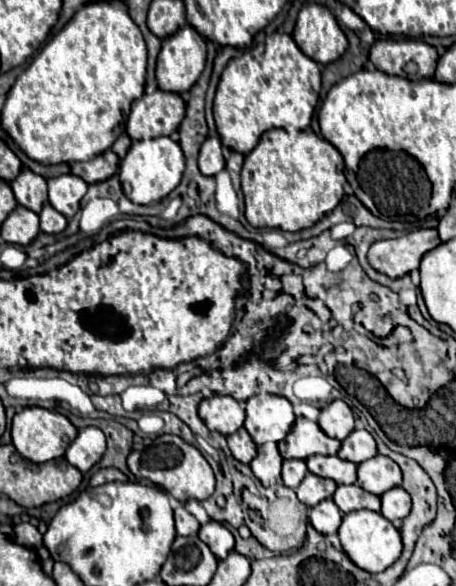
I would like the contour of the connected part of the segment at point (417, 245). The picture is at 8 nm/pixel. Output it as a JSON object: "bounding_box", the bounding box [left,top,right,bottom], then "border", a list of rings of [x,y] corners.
{"bounding_box":[368,228,438,278],"border":[[[422,228],[400,238],[374,242],[370,246],[368,260],[378,272],[388,274],[390,278],[400,278],[418,268],[422,256],[438,244],[438,232],[434,228]]]}

